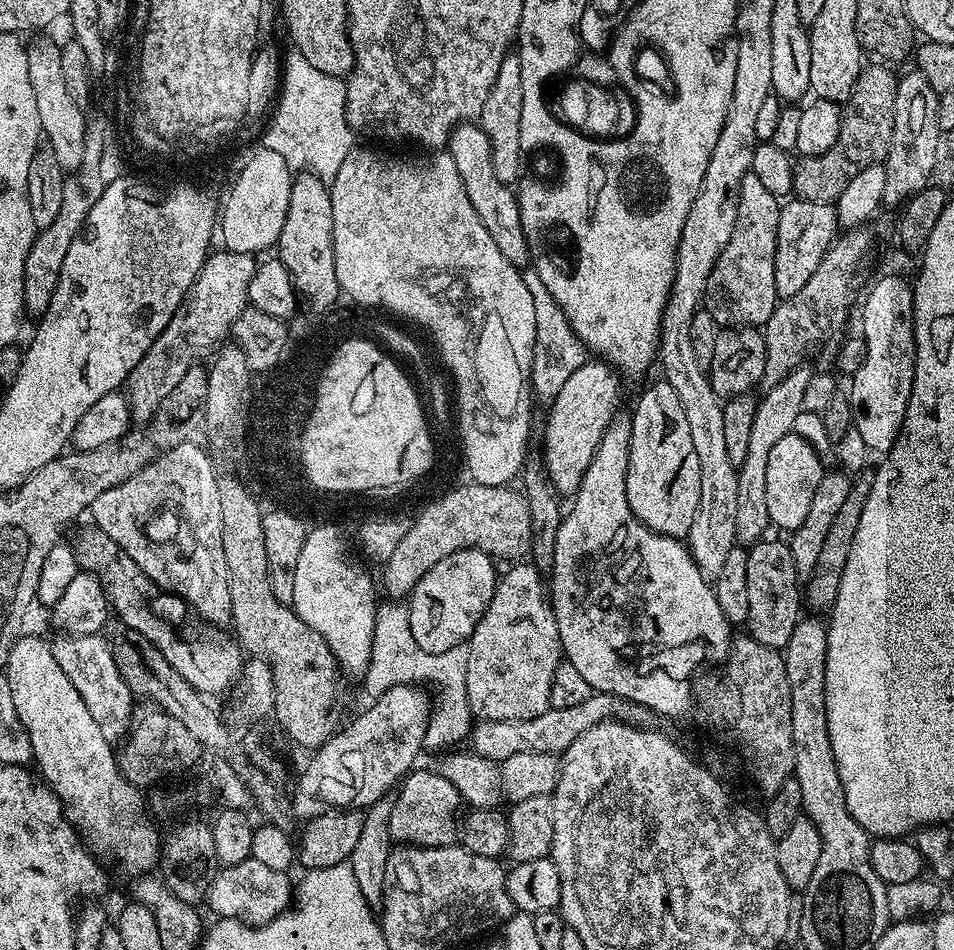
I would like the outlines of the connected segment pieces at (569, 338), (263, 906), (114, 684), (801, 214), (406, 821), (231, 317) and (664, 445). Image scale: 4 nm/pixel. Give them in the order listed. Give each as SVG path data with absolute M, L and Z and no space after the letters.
M534 266L522 270L526 290L529 290L534 303L535 318L535 350L532 356L532 375L530 384L535 397L544 404L550 404L562 390L563 383L578 370L579 366L587 363L588 351L584 343L574 334L565 312L554 302L553 296L546 289L541 275Z
M254 859L221 867L212 877L208 891L207 907L212 907L217 917L241 920L245 926L269 924L275 916L287 912L294 900L294 884L288 881L289 873L272 870Z
M61 635L60 641L52 644L54 658L58 658L58 666L66 670L66 678L74 682L74 690L82 694L82 702L86 702L86 710L98 726L102 726L102 734L109 738L120 738L127 733L128 724L132 720L134 697L123 680L122 674L116 665L117 653L108 649L103 635L95 636L69 636Z
M799 198L789 199L787 203L780 209L774 252L774 286L780 298L792 296L801 290L814 270L818 270L818 262L822 262L832 241L838 236L838 221L833 205L806 202Z
M413 770L404 777L399 788L400 793L392 800L388 823L393 841L418 848L437 848L457 843L458 817L461 815L462 801L458 790L454 790L454 786L450 786L446 778L442 778L439 770Z
M213 251L204 261L198 278L184 295L184 301L178 306L174 318L166 322L162 334L154 338L150 350L128 375L126 395L133 421L151 421L161 411L165 401L179 389L179 382L186 372L204 360L202 358L208 348L215 349L224 340L223 336L231 333L238 314L249 307L248 283L254 278L257 261L246 254L219 251Z
M663 378L657 379L657 384L652 384L640 396L640 401L636 404L636 409L630 413L632 422L632 433L630 434L630 458L628 459L628 469L626 470L626 498L630 502L630 510L642 523L650 530L654 530L663 536L675 536L677 538L687 537L690 526L694 526L694 514L698 514L698 498L700 497L700 471L698 470L698 453L694 450L694 441L690 438L690 426L686 422L686 410L682 410L682 402L678 399L678 394L674 386L667 384Z

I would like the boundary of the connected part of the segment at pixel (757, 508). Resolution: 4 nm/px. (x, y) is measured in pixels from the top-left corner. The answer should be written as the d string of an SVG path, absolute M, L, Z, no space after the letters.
M801 366L794 369L780 384L765 391L757 401L746 462L738 466L737 545L751 546L757 540L765 539L767 532L764 531L770 528L770 521L766 514L766 458L770 458L770 451L779 439L794 431L794 421L804 409L802 399L806 392L806 385L812 377L811 369L807 368Z

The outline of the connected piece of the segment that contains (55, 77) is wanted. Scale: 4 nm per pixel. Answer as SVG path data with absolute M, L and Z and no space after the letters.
M36 34L27 41L28 65L30 66L30 86L34 89L34 102L38 105L38 118L43 139L58 157L58 166L75 170L82 162L82 150L86 146L85 109L74 102L65 85L62 74L61 45L51 40L48 34Z

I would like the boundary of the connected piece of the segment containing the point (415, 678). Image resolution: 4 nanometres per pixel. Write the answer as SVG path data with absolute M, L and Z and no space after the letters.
M375 618L374 642L371 644L371 658L367 670L362 677L365 690L369 697L375 698L394 686L415 684L417 686L433 682L441 688L436 707L428 720L426 734L424 735L424 748L442 750L453 749L456 744L471 735L474 726L474 717L466 698L466 669L470 660L468 644L455 644L446 652L430 652L419 646L414 639L411 629L404 632L392 632L392 620L379 620Z

